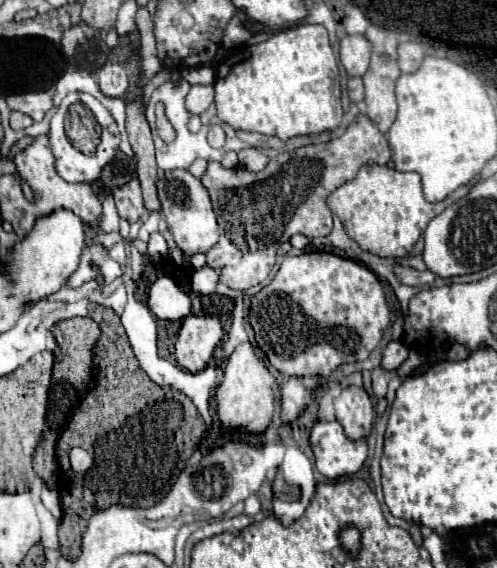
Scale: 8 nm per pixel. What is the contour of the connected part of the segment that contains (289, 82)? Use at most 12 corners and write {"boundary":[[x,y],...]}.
{"boundary":[[325,26],[217,68],[217,116],[287,140],[343,118]]}

